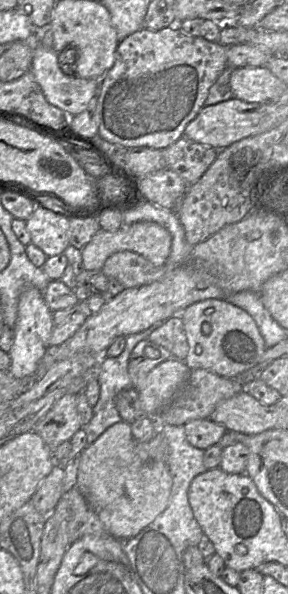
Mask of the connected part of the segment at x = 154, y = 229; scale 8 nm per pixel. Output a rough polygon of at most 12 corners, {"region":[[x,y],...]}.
{"region":[[140,221],[100,229],[81,249],[81,268],[101,271],[120,251],[166,264],[172,238],[163,226]]}

